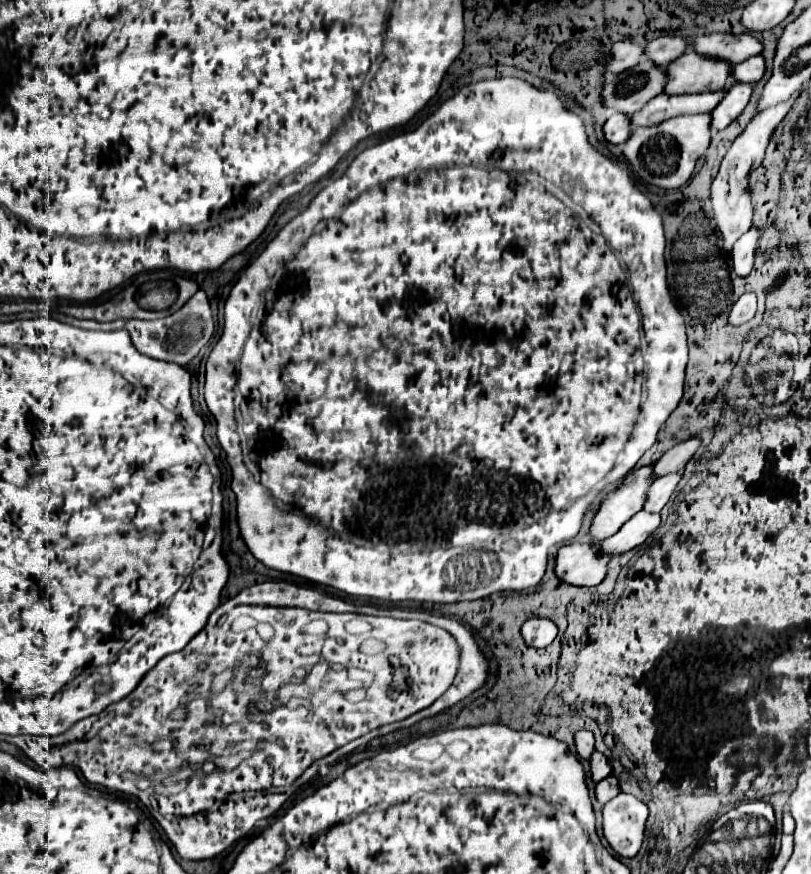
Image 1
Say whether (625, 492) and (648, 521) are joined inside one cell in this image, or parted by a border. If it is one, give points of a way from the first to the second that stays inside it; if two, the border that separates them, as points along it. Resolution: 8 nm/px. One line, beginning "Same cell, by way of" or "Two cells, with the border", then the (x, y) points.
Two cells, with the border (601, 544), (604, 539), (615, 535), (628, 519), (631, 519), (636, 513), (643, 510)

